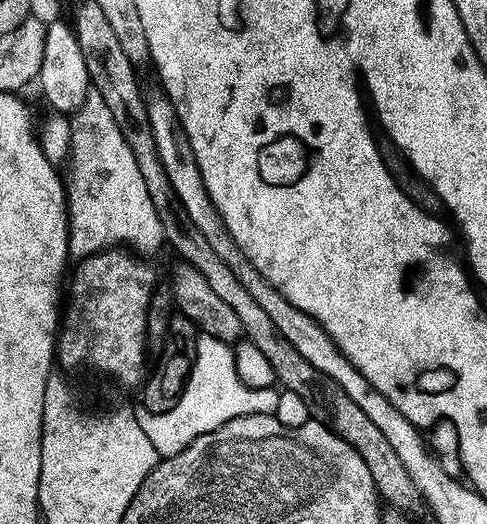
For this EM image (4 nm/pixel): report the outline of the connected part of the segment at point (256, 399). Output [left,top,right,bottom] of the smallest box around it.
[135,333,279,457]

